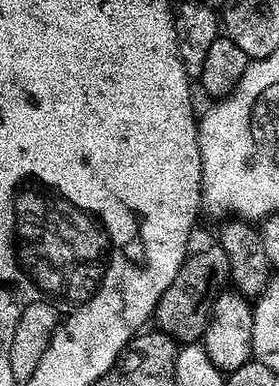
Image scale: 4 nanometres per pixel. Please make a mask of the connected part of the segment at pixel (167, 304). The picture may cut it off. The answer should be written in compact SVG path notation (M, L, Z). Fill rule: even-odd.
M212 242L212 245L198 252L193 251L184 259L182 268L174 278L174 283L162 294L162 298L156 305L153 317L154 322L159 325L157 327L179 343L197 343L203 337L208 325L209 298L219 285L227 283L230 275L229 257L219 243Z

